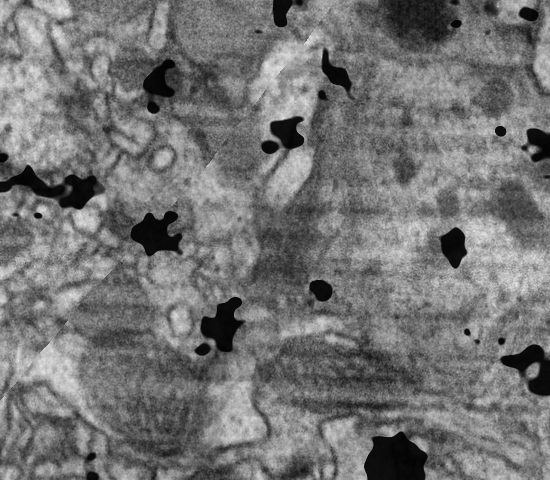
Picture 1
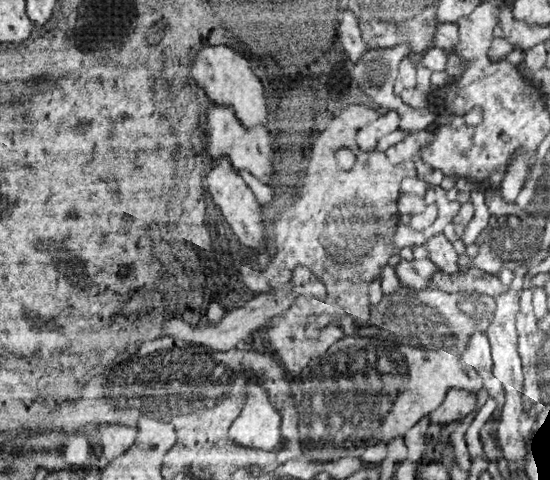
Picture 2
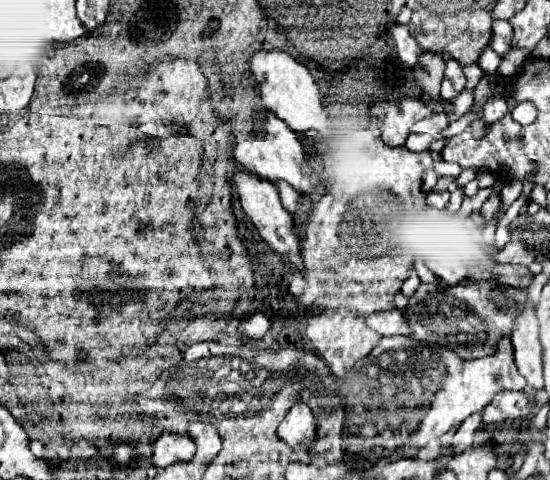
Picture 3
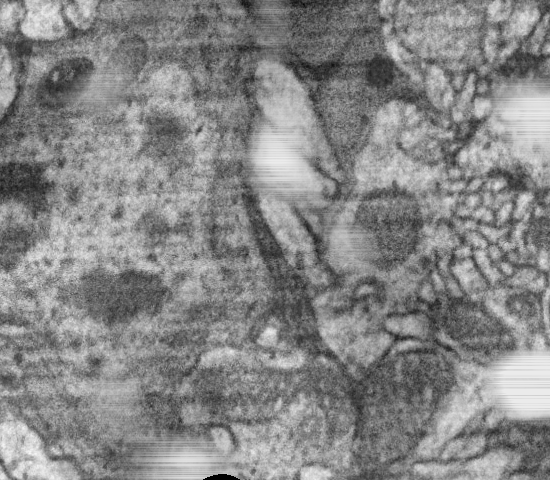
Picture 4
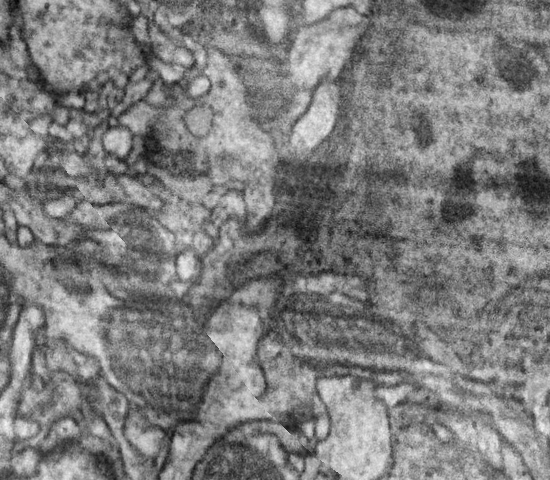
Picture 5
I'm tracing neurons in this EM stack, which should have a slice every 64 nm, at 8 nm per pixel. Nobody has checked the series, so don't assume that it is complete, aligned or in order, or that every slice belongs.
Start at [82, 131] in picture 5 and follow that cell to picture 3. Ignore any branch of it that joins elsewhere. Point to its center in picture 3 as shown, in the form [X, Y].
[490, 207]

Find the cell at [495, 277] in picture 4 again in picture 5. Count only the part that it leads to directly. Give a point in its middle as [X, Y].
[96, 154]

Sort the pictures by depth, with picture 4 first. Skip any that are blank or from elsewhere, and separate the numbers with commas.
4, 3, 2, 1, 5

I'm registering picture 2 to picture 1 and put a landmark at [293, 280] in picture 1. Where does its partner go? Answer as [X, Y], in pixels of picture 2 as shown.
[204, 284]

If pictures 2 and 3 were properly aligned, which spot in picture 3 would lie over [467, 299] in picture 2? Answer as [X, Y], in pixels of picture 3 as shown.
[490, 288]

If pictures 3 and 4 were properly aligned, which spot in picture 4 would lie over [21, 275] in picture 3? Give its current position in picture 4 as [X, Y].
[35, 277]

